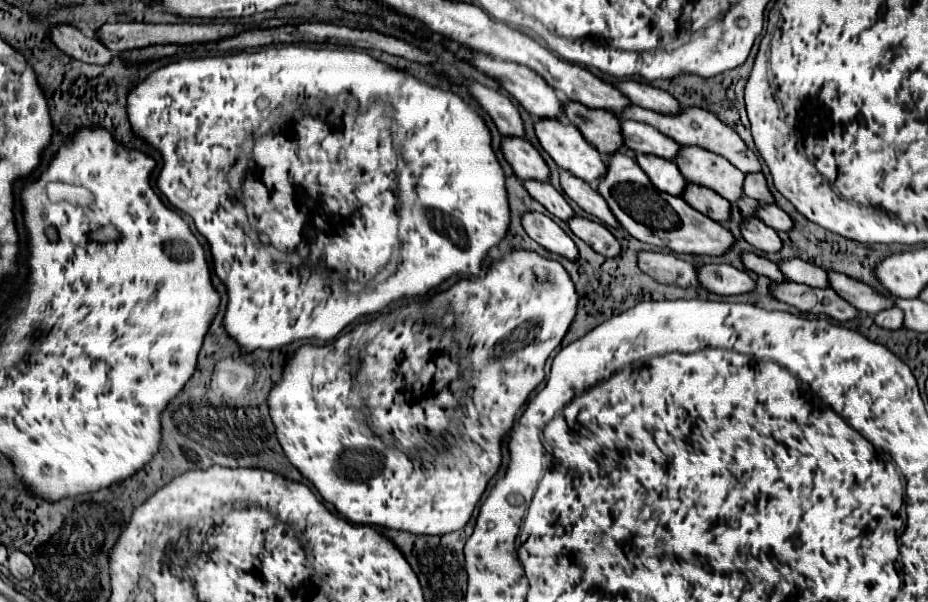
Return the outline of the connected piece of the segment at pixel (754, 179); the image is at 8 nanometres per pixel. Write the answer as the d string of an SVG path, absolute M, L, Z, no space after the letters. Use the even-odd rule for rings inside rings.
M747 172L743 180L743 194L751 196L759 202L773 202L765 184L765 176L761 172Z

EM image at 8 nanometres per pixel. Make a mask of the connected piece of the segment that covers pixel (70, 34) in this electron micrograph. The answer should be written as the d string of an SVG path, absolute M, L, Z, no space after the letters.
M57 24L57 26L49 28L47 36L53 46L57 46L67 56L73 56L75 60L83 60L83 62L91 62L91 64L107 64L113 58L111 50L107 50L95 38L83 36L81 30L73 28L69 24Z

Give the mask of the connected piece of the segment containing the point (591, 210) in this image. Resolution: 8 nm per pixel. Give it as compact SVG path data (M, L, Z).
M561 170L559 180L561 180L561 188L565 190L565 194L571 200L575 200L587 214L597 216L605 224L619 228L615 216L611 216L611 210L607 208L607 202L593 190L593 186L589 186L581 178L577 178L577 176L573 176L571 172L565 172L565 170Z

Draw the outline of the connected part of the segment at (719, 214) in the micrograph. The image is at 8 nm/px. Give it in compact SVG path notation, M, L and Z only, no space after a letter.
M689 182L685 186L681 198L715 222L723 222L729 218L729 200L721 198L719 194L715 194L713 190L705 188L705 186Z

